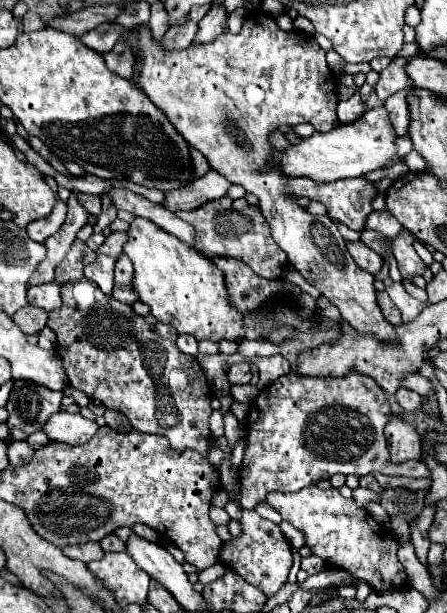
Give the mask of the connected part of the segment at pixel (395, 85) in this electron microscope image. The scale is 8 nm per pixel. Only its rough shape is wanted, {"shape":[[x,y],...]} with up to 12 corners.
{"shape":[[394,58],[376,84],[384,102],[402,88],[412,88],[406,58]]}

